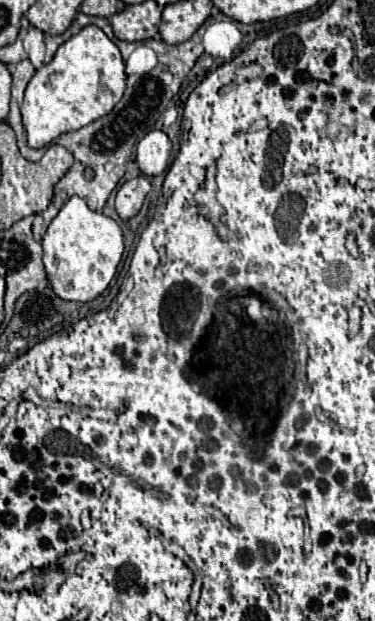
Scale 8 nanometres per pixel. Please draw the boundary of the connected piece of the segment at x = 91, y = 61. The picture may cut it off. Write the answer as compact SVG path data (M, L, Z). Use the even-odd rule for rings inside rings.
M86 26L76 36L66 40L54 54L52 62L44 64L28 82L22 120L30 148L44 148L60 134L80 130L82 126L106 116L126 90L126 74L120 50L98 28Z

